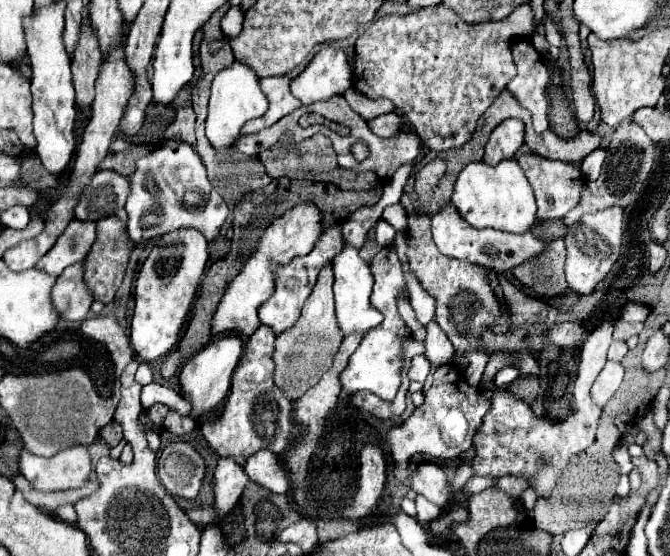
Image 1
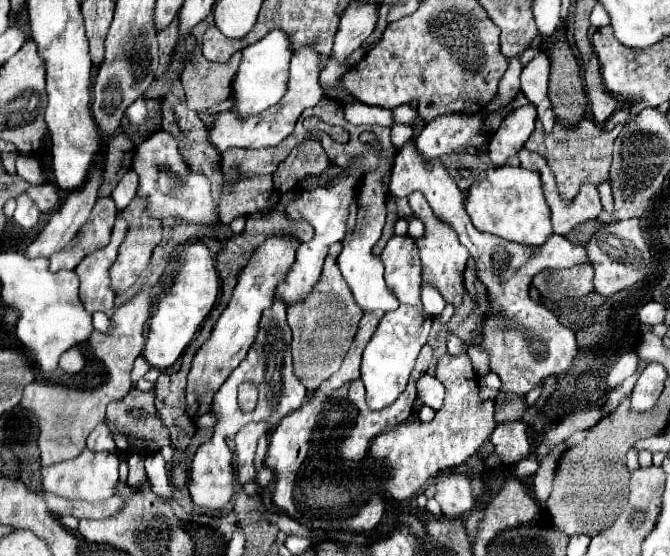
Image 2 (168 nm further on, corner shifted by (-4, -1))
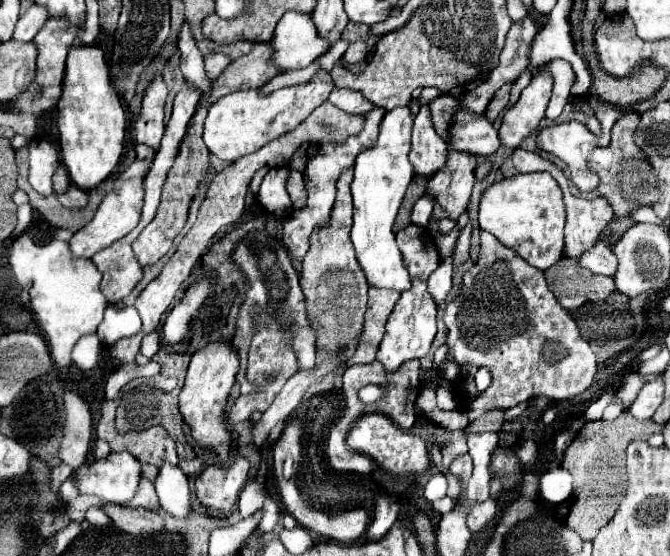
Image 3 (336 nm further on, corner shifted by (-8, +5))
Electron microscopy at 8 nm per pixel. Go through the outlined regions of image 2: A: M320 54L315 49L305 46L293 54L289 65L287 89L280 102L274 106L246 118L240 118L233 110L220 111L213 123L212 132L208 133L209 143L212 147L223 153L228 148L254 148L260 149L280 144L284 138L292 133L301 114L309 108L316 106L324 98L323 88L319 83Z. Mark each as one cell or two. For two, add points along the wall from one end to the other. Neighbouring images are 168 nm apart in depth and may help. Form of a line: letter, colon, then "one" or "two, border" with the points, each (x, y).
A: one

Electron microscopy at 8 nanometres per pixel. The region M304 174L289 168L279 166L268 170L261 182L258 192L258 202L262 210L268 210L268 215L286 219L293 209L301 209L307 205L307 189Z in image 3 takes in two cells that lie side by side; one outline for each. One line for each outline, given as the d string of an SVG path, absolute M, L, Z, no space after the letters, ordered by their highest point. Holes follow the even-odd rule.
M279 166L268 170L261 182L258 192L258 202L262 210L268 210L268 215L275 215L280 219L286 219L293 212L293 203L286 190L289 166Z
M291 168L290 176L288 176L286 190L292 200L293 208L301 209L307 205L307 189L304 182L304 174Z

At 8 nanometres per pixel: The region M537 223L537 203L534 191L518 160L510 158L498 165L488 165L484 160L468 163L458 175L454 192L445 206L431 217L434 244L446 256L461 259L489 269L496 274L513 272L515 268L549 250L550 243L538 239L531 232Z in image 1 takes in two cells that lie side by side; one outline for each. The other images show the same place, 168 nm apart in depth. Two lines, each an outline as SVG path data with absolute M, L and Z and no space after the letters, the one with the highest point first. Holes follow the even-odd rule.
M510 158L498 165L488 165L484 160L468 163L458 175L451 204L464 221L478 229L493 229L512 234L531 232L537 223L537 203L534 191L518 160Z
M448 200L434 217L431 217L431 232L434 244L442 254L487 268L496 274L513 272L522 263L543 255L550 246L549 242L538 239L532 232L512 234L490 228L472 227L458 214L451 200Z

